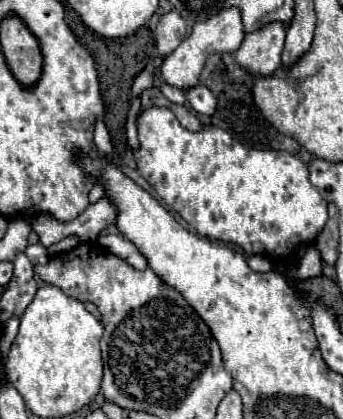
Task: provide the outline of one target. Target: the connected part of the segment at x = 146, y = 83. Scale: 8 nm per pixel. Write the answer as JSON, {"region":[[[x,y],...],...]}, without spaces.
{"region":[[[144,69],[136,79],[134,79],[134,85],[132,85],[132,93],[134,95],[140,95],[146,87],[152,87],[154,85],[154,73]]]}

